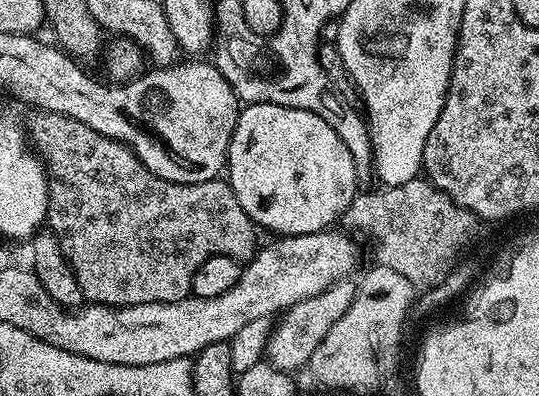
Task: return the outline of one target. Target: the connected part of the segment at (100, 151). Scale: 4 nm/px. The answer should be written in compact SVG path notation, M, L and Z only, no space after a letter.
M38 111L28 124L32 148L46 167L48 183L49 232L60 243L64 259L76 275L78 289L87 302L96 305L139 305L140 303L176 303L191 296L192 279L200 267L213 257L231 257L245 263L260 248L259 230L240 207L229 180L181 185L160 179L140 163L124 143L92 131L63 113Z

